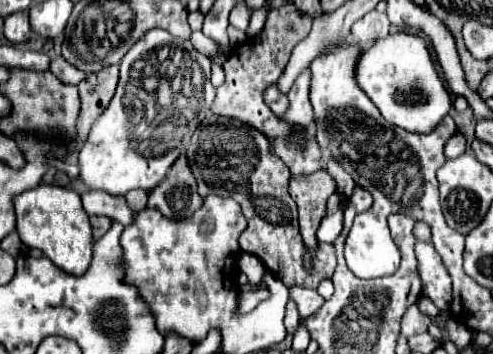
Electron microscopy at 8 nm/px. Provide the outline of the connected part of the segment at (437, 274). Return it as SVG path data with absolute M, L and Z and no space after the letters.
M416 242L416 260L418 260L418 276L422 282L422 292L442 310L448 308L452 300L450 274L430 242Z

